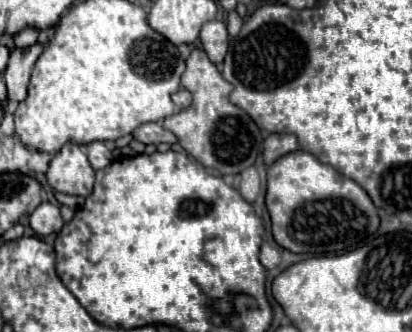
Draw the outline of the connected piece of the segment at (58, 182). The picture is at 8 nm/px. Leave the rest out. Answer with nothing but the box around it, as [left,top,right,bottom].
[46,143,94,197]

